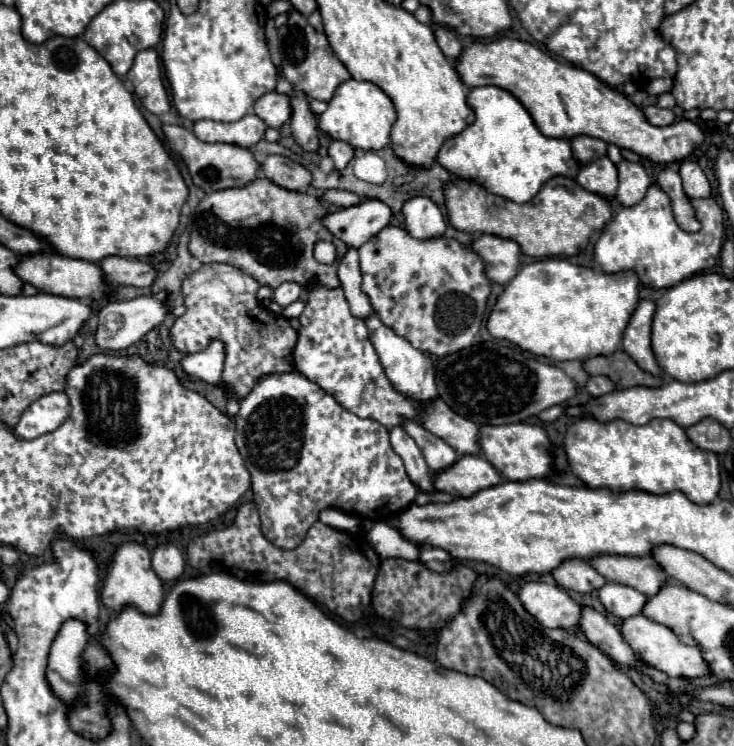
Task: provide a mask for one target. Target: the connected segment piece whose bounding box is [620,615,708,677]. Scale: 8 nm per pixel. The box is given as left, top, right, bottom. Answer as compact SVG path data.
M636 615L636 617L628 617L622 621L620 625L620 633L624 637L624 641L634 649L634 653L638 655L638 659L652 669L662 671L668 677L702 677L708 673L706 663L702 661L702 655L698 653L696 647L688 647L682 645L678 641L678 637L664 625L658 625L654 621L650 621L644 615Z

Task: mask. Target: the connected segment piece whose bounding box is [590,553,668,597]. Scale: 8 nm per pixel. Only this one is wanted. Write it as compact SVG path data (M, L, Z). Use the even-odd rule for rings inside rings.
M600 553L590 559L590 565L608 581L630 585L644 595L658 593L660 585L668 581L668 575L660 569L660 565L648 557L612 557L608 553Z

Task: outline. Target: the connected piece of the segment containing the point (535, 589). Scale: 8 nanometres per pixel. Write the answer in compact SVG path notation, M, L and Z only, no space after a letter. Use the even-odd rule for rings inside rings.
M532 581L520 589L518 597L524 609L548 629L568 629L578 625L580 605L558 585Z

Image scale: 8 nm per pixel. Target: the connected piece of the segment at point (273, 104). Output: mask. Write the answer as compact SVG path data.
M270 91L262 95L254 103L254 113L268 125L268 127L282 127L290 115L292 115L292 105L290 105L290 95Z

